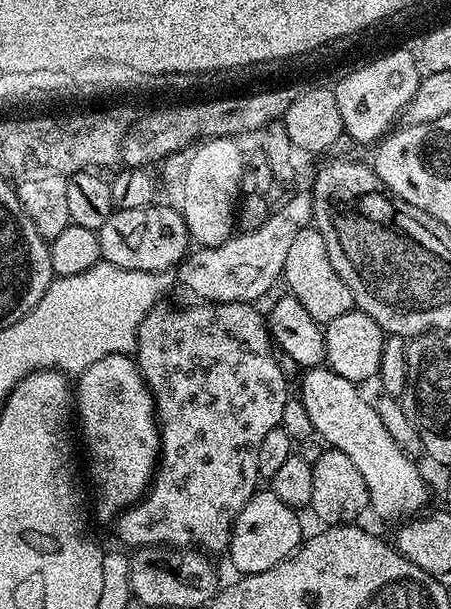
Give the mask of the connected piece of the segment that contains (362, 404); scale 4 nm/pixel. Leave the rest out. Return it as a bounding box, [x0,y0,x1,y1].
[298,366,429,522]

